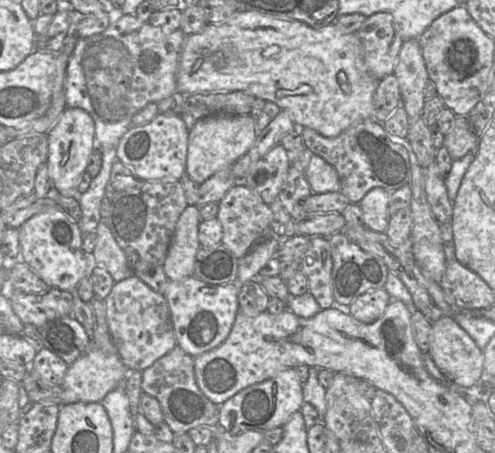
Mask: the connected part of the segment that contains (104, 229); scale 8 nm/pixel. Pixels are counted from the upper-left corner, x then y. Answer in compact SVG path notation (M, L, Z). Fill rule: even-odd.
M106 220L98 224L96 234L96 245L92 254L97 265L104 267L115 283L133 275L124 250L117 244Z

